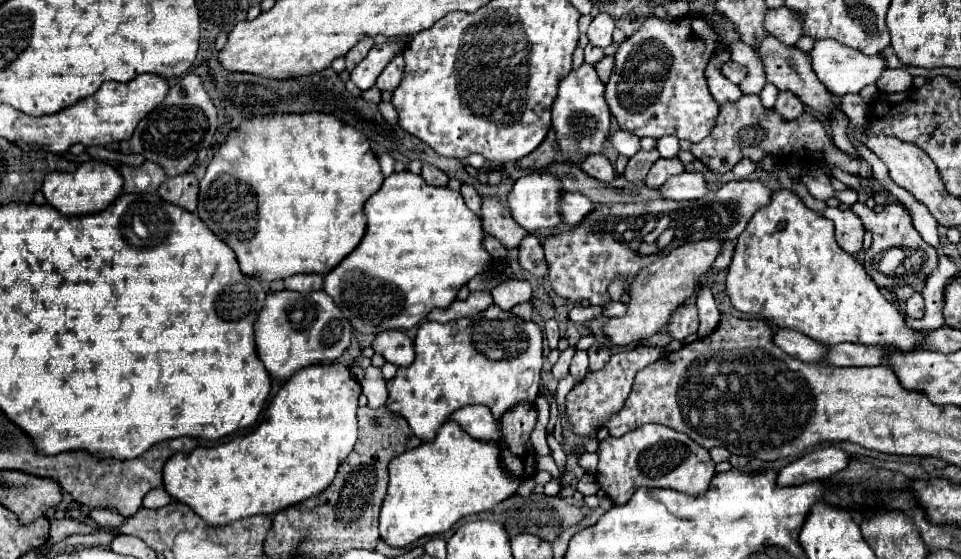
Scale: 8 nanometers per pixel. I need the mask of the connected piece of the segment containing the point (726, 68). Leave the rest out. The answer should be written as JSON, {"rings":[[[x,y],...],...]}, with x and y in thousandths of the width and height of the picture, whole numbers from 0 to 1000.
{"rings":[[[760,107],[760,111],[751,114],[751,132],[753,132],[753,136],[760,143],[760,147],[764,147],[764,150],[770,150],[770,147],[776,140],[776,122]]]}

